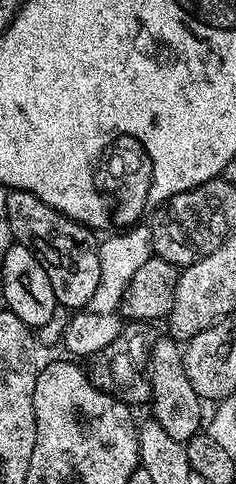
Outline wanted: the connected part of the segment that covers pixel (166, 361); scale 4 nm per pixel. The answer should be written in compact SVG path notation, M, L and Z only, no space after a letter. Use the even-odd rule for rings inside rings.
M168 334L158 335L153 341L152 348L149 349L147 375L151 393L151 409L153 408L153 412L151 412L152 419L157 420L159 426L163 426L163 430L167 430L167 434L171 434L171 438L188 442L192 436L196 436L202 431L203 412L201 416L201 407L203 407L203 401L199 394L195 394L195 386L191 386L191 378L187 378L187 370L183 370L184 357L185 353L178 341Z

